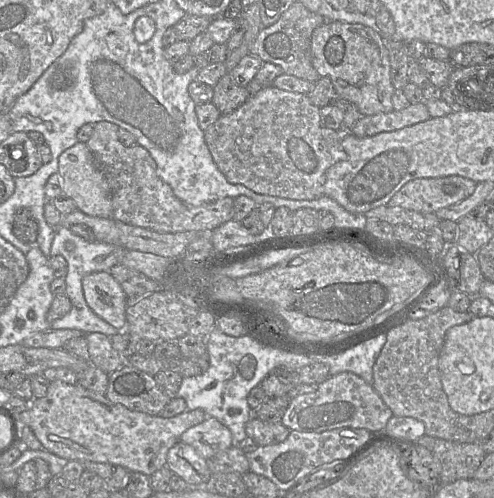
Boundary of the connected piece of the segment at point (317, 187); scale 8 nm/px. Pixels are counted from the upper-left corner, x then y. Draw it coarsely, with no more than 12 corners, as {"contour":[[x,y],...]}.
{"contour":[[264,85],[205,131],[228,182],[312,200],[348,158],[308,95]]}

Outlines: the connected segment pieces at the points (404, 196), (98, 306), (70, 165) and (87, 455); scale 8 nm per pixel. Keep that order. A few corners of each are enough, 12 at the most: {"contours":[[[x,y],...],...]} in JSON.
{"contours":[[[416,178],[387,205],[436,212],[468,198],[475,181]],[[109,272],[82,279],[94,313],[126,329],[126,294]],[[86,143],[62,152],[63,193],[78,210],[112,218],[108,182]],[[54,380],[19,414],[63,460],[151,476],[207,417],[133,411]]]}

